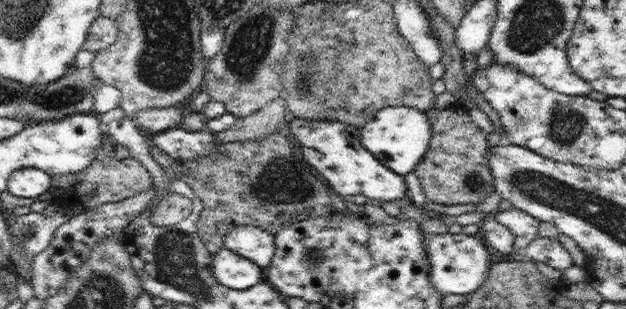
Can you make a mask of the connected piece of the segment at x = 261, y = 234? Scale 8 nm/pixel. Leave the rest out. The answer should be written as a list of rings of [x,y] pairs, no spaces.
[[[242,225],[226,234],[224,247],[252,260],[260,268],[266,268],[275,252],[274,237],[266,230],[254,225]]]

